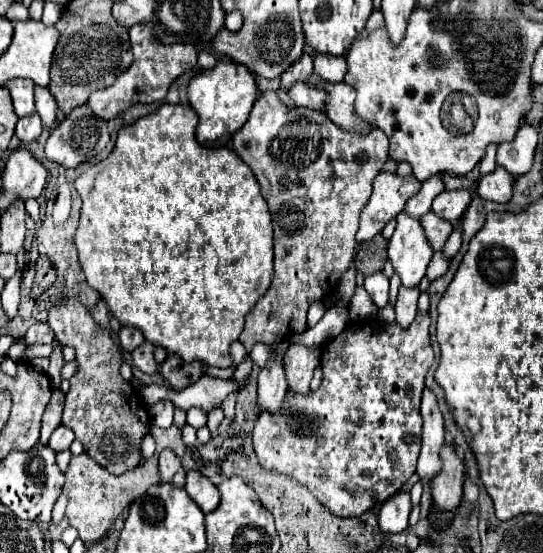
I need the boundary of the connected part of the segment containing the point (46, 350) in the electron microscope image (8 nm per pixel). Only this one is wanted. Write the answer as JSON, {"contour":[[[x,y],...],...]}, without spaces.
{"contour":[[[27,345],[23,351],[23,361],[31,361],[35,357],[49,357],[53,345]]]}

